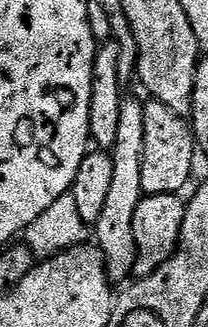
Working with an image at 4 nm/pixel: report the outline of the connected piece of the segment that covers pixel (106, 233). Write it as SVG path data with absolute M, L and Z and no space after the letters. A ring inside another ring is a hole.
M122 98L119 109L119 133L115 136L115 145L111 149L115 174L111 181L107 202L103 205L103 217L99 217L99 221L95 225L95 243L103 253L105 272L109 275L110 283L114 285L124 284L126 282L124 279L133 275L137 260L135 209L139 209L143 198L144 112L145 103L142 100Z

